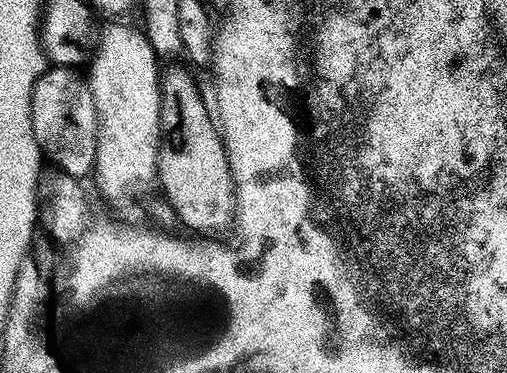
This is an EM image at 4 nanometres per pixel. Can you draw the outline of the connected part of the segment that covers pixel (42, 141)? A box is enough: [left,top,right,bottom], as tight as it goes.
[32,67,100,179]

